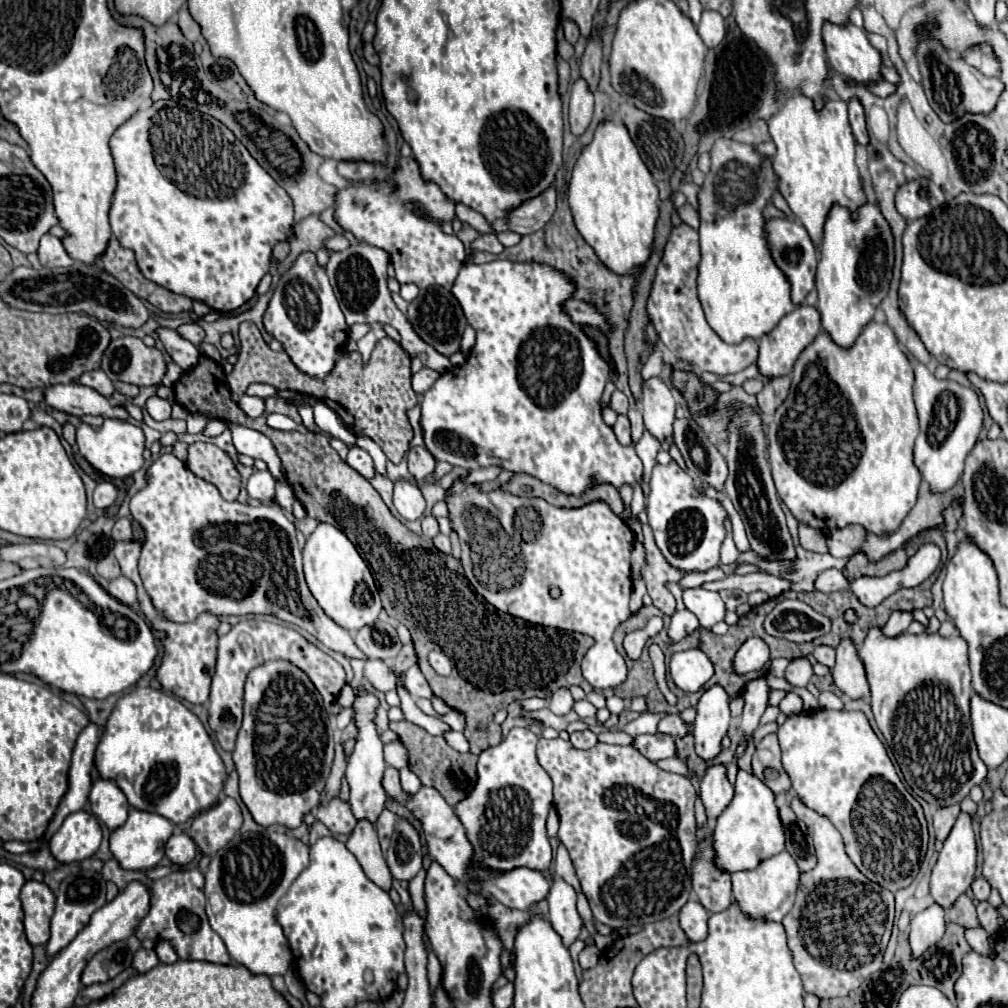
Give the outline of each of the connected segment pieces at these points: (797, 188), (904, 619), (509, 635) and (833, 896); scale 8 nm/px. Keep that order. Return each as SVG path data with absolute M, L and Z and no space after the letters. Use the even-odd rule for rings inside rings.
M800 93L790 95L782 103L782 109L768 121L768 131L778 149L772 157L778 191L790 205L796 219L808 229L812 243L820 247L824 223L834 205L848 207L852 219L856 219L858 209L868 203L858 167L854 163L856 151L846 103L828 99L822 111L814 111L808 97Z
M894 611L894 613L890 615L890 619L886 621L886 625L880 627L880 629L882 629L884 635L888 635L888 637L896 637L896 635L906 633L906 629L908 629L910 623L912 623L912 615L910 615L910 613Z
M202 357L192 371L186 371L180 377L174 385L174 393L176 401L188 413L212 413L222 421L260 431L274 443L274 449L282 459L286 479L298 501L304 505L308 517L340 527L362 551L364 561L372 569L376 585L380 587L380 599L386 613L404 623L412 635L418 667L432 693L466 717L464 737L470 743L470 753L480 755L480 751L500 743L502 729L494 721L496 711L530 697L550 699L554 689L568 687L568 675L582 675L580 663L592 645L590 637L532 625L524 619L496 611L484 601L484 597L474 593L464 577L460 561L452 555L440 553L432 541L408 531L388 511L376 489L338 457L324 435L274 431L266 425L266 415L260 415L258 419L248 417L230 399L222 367L208 357ZM370 531L380 531L384 541L392 547L394 561L390 567L386 567L386 553L374 555L376 549L370 551ZM436 649L444 651L444 655L454 663L448 677L438 675L428 663L428 653Z
M798 797L792 799L790 807L796 813L796 817L806 823L808 833L814 839L818 865L812 871L800 875L794 907L782 919L786 937L788 937L788 947L792 951L794 967L800 973L802 987L806 993L814 993L820 999L844 997L850 991L856 991L868 975L872 975L874 971L880 971L880 967L884 967L882 959L884 959L884 951L890 941L892 921L894 921L894 893L880 887L878 883L872 883L856 869L856 865L848 859L848 855L844 851L844 841L840 837L838 829L830 823L828 817L822 817L816 811L808 809Z

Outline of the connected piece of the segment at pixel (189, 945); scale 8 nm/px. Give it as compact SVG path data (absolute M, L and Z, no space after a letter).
M184 869L184 871L174 871L158 881L152 881L148 885L148 891L150 891L150 911L148 915L140 921L140 925L136 927L136 937L142 941L142 939L148 939L152 937L154 941L168 941L174 951L178 953L178 957L182 961L208 961L208 963L218 963L218 965L234 965L232 959L228 957L228 951L226 951L226 945L224 941L212 931L212 927L208 925L208 919L206 919L206 913L204 913L204 875L198 871L198 869Z

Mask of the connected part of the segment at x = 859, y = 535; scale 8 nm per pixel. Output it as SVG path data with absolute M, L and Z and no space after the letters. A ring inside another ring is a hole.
M850 525L846 529L830 531L826 535L830 555L834 557L852 557L860 549L864 539L866 539L866 531L860 525Z

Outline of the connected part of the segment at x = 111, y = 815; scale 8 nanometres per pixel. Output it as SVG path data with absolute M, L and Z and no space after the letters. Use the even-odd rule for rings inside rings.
M98 779L90 791L92 813L110 829L122 827L128 819L128 801L112 781Z

